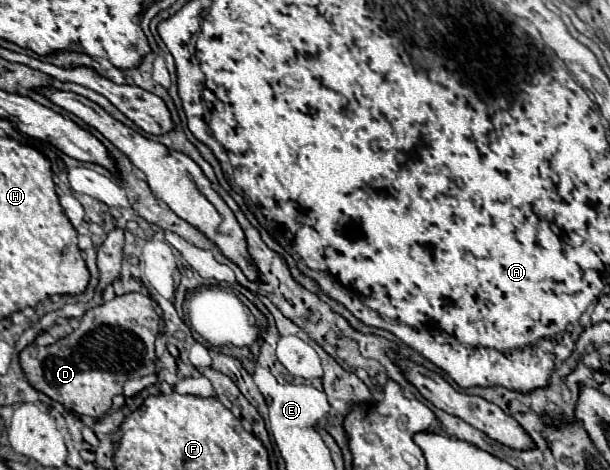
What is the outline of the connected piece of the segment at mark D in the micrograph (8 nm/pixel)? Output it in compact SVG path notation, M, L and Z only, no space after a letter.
M129 292L87 310L79 328L55 344L29 344L19 352L19 364L35 390L75 414L87 414L97 420L109 412L111 400L123 392L125 380L155 372L157 336L159 316L153 308L153 300L145 294Z

